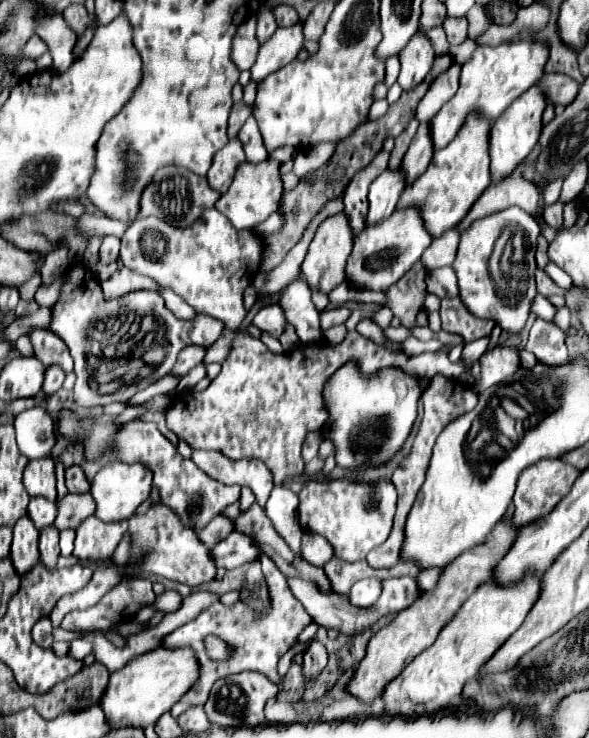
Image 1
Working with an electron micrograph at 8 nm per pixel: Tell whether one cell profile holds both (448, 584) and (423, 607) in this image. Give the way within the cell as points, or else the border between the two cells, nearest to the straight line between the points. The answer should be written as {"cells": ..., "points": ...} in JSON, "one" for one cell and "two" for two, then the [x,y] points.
{"cells":"one","points":[[440,602]]}

